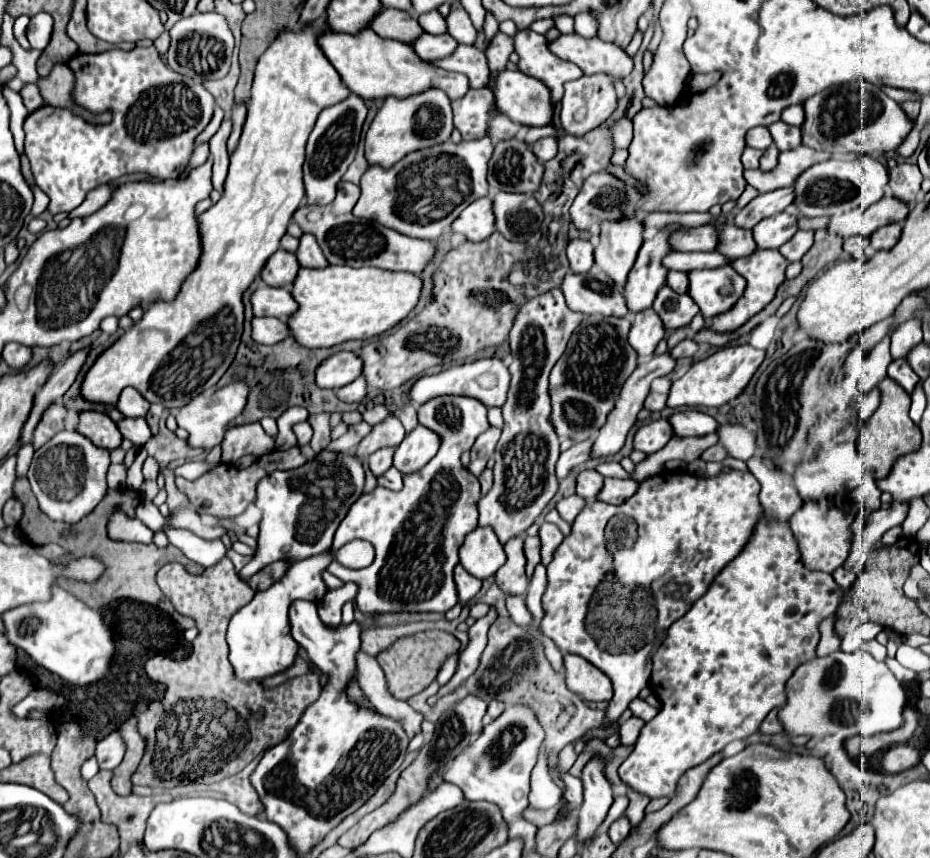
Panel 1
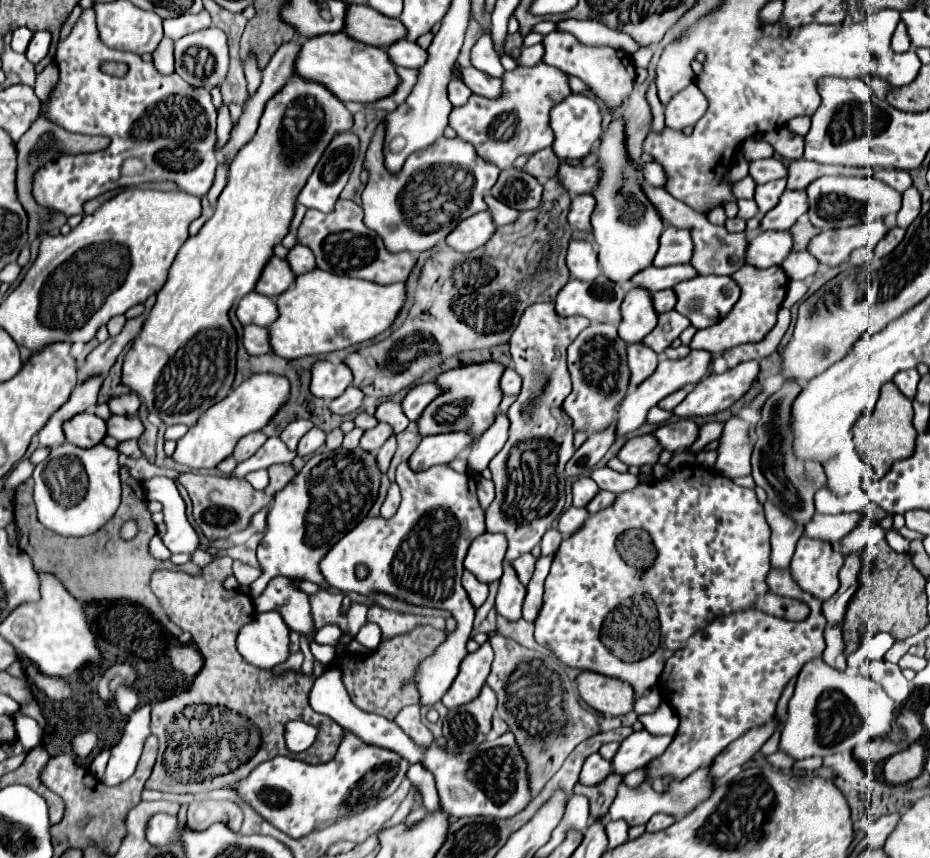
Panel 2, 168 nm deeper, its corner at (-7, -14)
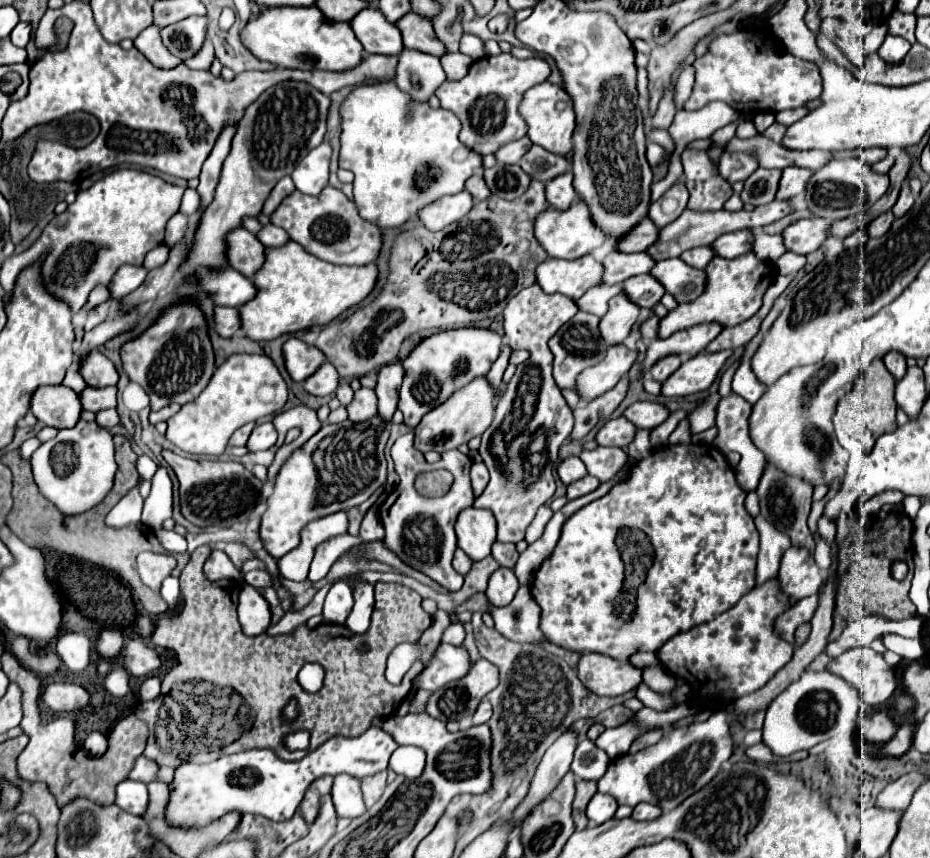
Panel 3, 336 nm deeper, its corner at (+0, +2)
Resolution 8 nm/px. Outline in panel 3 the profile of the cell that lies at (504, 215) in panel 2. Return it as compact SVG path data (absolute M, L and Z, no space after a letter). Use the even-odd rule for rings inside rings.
M477 172L477 174L473 174L467 182L465 182L465 190L467 192L471 192L471 196L473 196L473 200L477 202L477 200L485 200L485 198L489 198L489 188L487 188L487 184L485 184L485 180L483 180L483 176Z

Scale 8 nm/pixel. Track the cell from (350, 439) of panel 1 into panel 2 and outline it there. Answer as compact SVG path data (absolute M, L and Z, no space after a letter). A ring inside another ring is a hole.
M354 428L352 432L348 432L346 436L344 436L344 448L346 450L356 450L358 446L360 446L360 438L362 438L362 434L364 434L364 430L360 430L360 428Z

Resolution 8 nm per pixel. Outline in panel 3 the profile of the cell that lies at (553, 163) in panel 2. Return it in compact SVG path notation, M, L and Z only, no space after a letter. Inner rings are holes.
M525 136L525 138L519 138L515 142L509 142L505 144L503 148L499 148L495 152L495 158L497 162L501 164L517 164L521 160L521 156L531 148L531 140Z

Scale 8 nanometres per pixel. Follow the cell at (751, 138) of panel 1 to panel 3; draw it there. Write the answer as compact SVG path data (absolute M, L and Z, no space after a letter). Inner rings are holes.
M741 120L737 126L737 132L735 132L737 138L753 138L755 134L757 134L757 130L755 130L751 120Z

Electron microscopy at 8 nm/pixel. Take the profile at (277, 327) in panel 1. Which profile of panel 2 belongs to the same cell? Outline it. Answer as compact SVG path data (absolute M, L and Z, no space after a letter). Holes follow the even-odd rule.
M244 326L244 348L252 356L270 354L272 352L270 330L262 326Z

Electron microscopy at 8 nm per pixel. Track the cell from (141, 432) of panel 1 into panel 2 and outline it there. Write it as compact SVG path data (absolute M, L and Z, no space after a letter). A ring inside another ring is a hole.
M112 416L106 424L108 424L108 436L116 438L118 442L138 440L144 434L144 424L140 422L140 418Z

